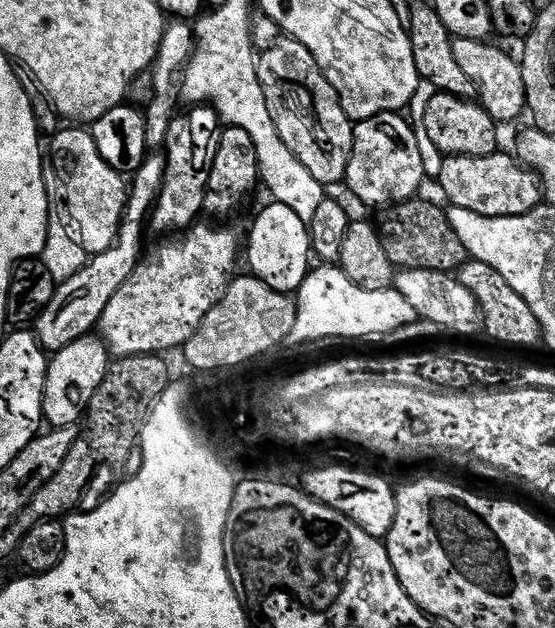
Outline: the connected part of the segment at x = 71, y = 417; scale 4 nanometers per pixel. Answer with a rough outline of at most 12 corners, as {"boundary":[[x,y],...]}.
{"boundary":[[94,334],[54,352],[43,418],[75,427],[109,366]]}

